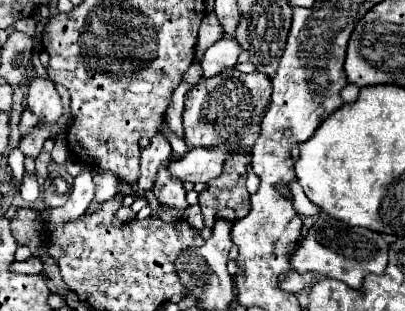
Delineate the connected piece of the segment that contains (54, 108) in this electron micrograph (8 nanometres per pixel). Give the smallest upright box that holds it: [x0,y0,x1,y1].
[27,76,63,124]

